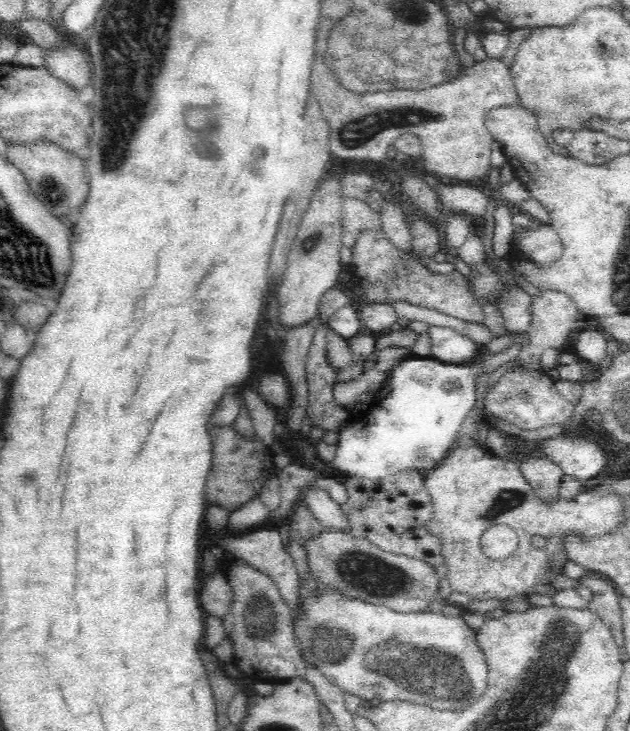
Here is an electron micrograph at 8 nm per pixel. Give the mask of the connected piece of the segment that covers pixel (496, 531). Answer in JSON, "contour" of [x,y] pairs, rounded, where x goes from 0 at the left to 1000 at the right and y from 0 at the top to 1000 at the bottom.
{"contour":[[[781,720],[778,725],[771,725],[762,736],[762,747],[765,755],[781,763],[781,766],[800,766],[810,763],[810,758],[819,755],[822,750],[822,733],[816,731],[816,725],[810,725],[810,720]]]}

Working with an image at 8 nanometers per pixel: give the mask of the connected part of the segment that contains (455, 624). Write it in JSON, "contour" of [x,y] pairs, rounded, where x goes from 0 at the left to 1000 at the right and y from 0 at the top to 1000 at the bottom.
{"contour":[[[508,802],[508,815],[495,818],[495,815],[479,815],[479,829],[476,829],[476,840],[467,843],[467,873],[470,873],[470,884],[473,892],[479,897],[479,903],[486,908],[495,908],[498,914],[505,914],[505,919],[511,919],[524,933],[530,933],[546,949],[556,952],[568,952],[571,958],[578,958],[581,963],[590,958],[603,958],[603,960],[654,960],[654,963],[670,963],[670,966],[683,966],[689,971],[737,971],[743,966],[749,966],[746,960],[756,960],[759,955],[765,955],[771,938],[775,938],[775,908],[771,900],[759,884],[759,873],[756,865],[740,854],[740,848],[733,843],[705,843],[705,840],[692,840],[692,837],[660,837],[660,840],[638,840],[638,837],[625,837],[616,829],[594,829],[575,821],[562,821],[562,818],[546,818],[533,810],[524,807],[511,807]]]}

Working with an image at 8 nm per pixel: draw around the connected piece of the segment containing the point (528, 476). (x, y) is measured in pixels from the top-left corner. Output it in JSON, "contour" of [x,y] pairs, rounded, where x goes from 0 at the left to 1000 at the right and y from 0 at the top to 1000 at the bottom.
{"contour":[[[844,618],[841,627],[832,627],[822,635],[832,657],[841,662],[841,668],[860,687],[876,689],[889,681],[886,676],[889,676],[895,646],[879,632],[873,632],[870,627],[860,627],[854,618]]]}

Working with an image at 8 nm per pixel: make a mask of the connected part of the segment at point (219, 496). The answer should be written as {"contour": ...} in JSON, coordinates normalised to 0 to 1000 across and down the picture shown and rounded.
{"contour":[[[333,583],[333,602],[340,610],[337,621],[337,643],[327,659],[327,687],[359,695],[371,700],[375,695],[387,692],[394,684],[410,681],[419,659],[441,646],[435,637],[435,618],[413,602],[413,596],[381,596],[368,583],[343,585]]]}

